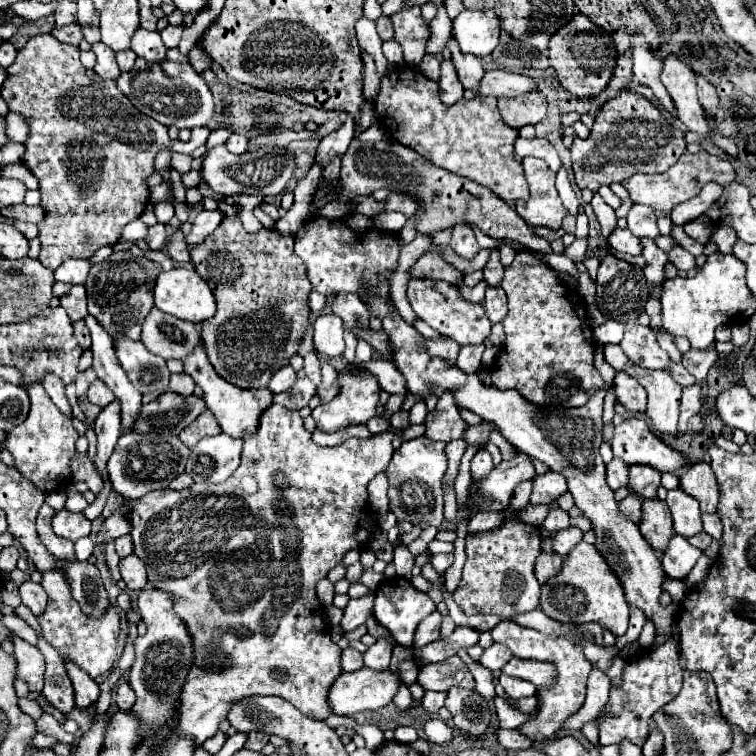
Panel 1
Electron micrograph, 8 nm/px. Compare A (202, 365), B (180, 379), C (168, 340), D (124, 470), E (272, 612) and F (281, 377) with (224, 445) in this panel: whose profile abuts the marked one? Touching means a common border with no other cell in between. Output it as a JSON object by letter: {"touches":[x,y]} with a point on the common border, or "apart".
{"A":{"touches":[231,435]},"B":"apart","C":"apart","D":{"touches":[186,460]},"E":{"touches":[230,474]},"F":"apart"}

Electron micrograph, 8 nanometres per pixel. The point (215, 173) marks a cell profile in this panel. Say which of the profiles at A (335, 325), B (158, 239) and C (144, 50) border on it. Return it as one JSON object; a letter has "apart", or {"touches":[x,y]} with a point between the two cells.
{"A":"apart","B":"apart","C":"apart"}

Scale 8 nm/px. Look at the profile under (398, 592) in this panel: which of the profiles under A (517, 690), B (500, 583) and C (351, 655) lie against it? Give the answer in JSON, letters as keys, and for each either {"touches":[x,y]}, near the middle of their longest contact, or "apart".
{"A":"apart","B":"apart","C":"apart"}

